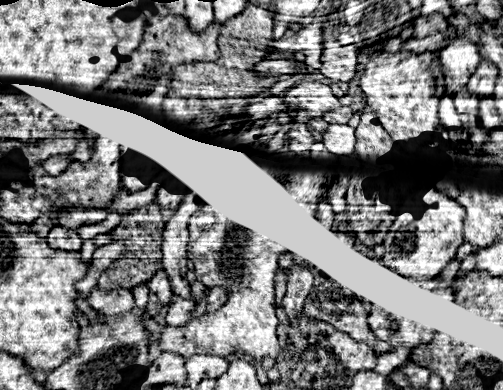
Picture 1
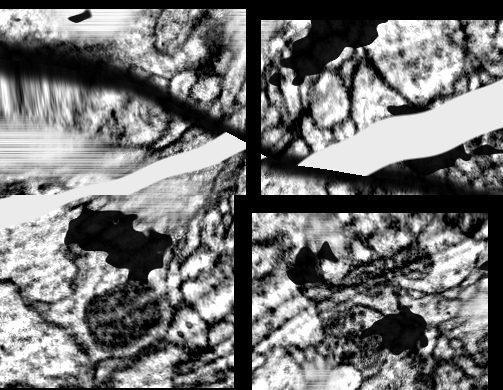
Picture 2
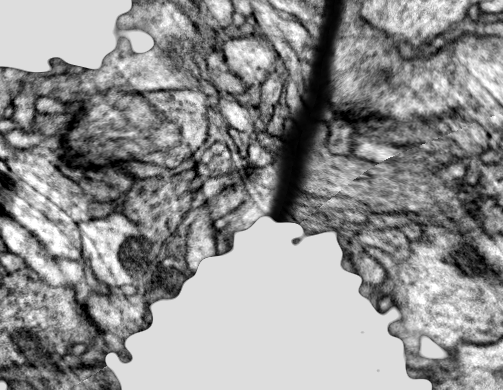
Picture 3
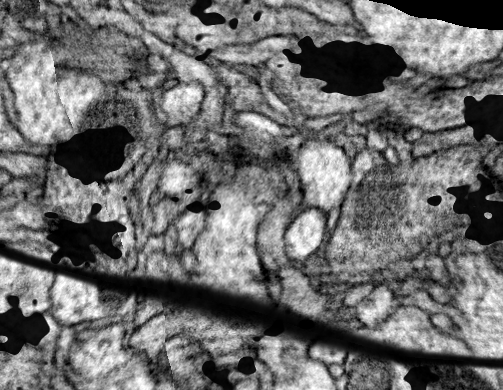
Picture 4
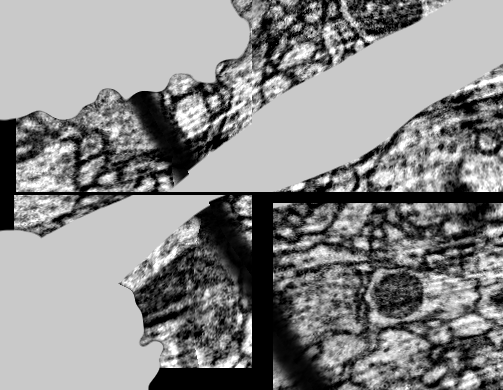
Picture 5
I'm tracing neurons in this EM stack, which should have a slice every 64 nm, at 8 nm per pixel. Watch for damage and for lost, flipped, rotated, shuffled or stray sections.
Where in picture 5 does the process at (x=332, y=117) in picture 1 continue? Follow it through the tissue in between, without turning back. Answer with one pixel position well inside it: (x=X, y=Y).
(x=313, y=13)

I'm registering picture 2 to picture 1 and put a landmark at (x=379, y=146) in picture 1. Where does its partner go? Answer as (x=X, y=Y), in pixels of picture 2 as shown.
(x=380, y=109)

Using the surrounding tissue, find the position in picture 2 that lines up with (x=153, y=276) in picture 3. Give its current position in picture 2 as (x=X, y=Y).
(x=388, y=282)

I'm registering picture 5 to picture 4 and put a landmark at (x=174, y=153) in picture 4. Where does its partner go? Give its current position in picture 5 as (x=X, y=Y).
(x=315, y=27)

